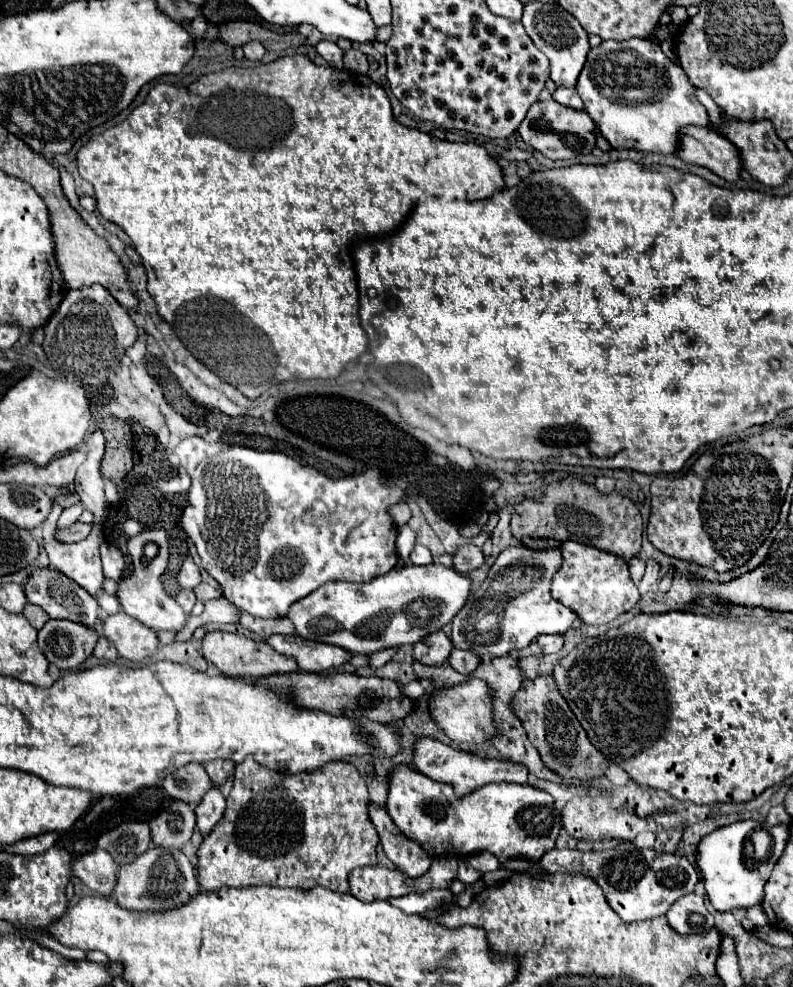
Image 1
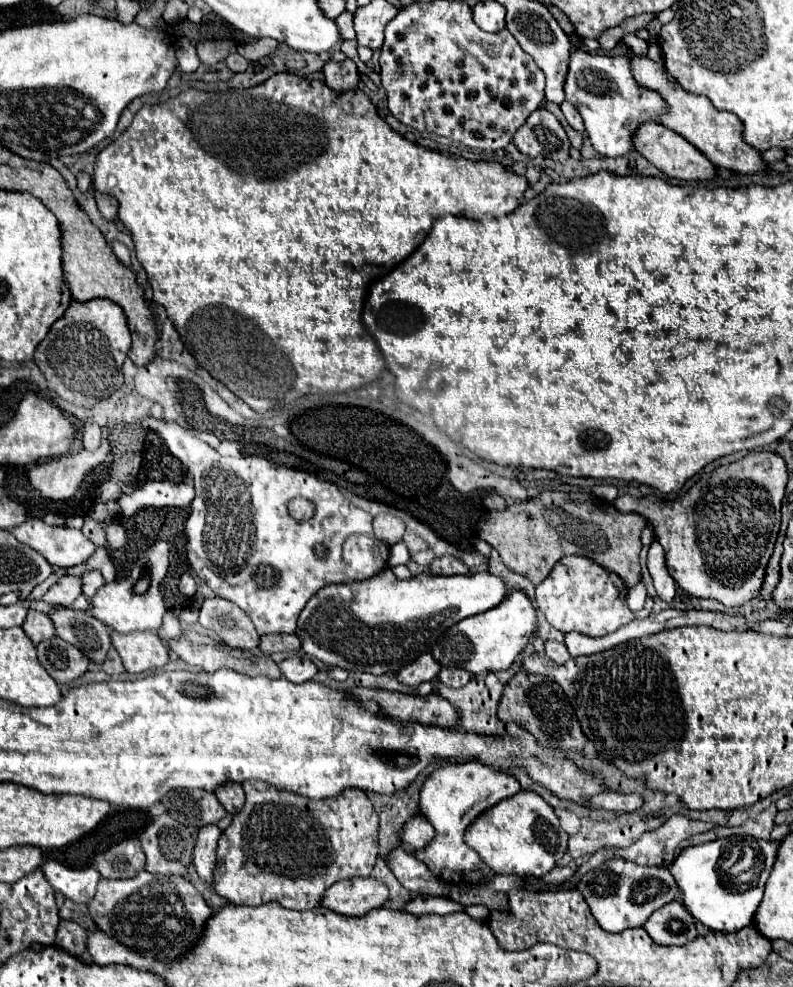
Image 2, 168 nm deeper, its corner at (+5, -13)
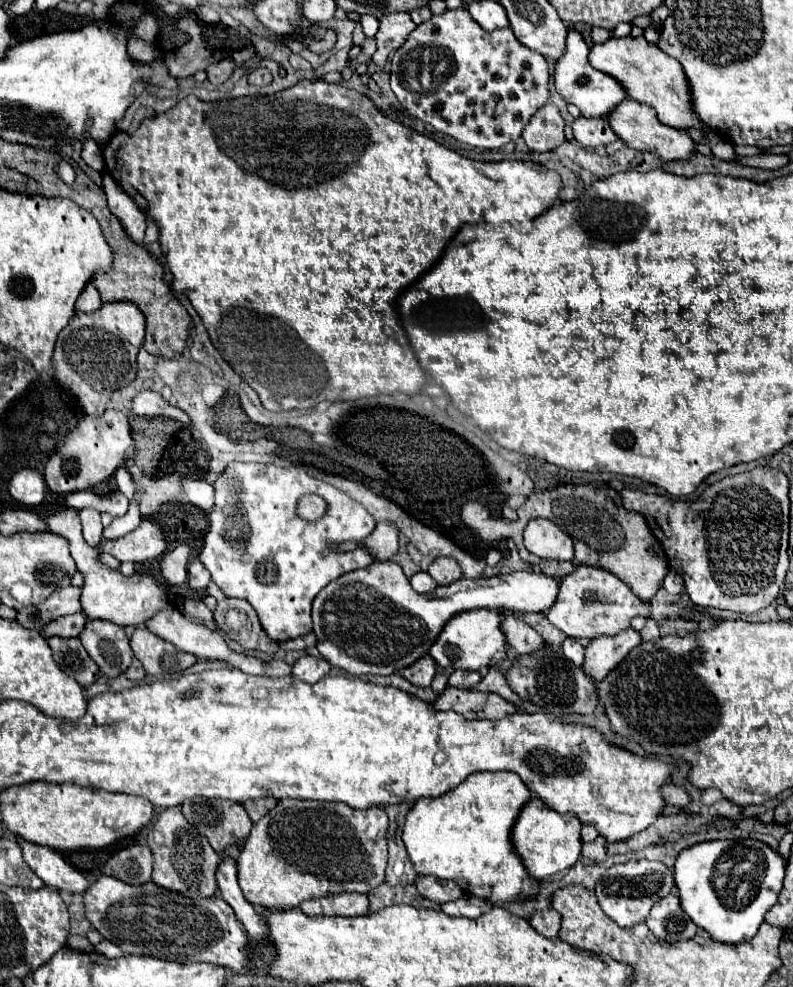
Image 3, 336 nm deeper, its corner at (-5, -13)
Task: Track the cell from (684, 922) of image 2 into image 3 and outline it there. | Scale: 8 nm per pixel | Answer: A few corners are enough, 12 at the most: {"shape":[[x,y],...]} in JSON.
{"shape":[[677,894],[655,902],[645,924],[665,942],[699,930],[683,914]]}

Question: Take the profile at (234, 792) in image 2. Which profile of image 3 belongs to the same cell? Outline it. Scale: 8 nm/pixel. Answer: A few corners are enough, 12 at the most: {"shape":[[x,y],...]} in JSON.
{"shape":[[275,798],[243,802],[253,822],[261,820],[275,806]]}

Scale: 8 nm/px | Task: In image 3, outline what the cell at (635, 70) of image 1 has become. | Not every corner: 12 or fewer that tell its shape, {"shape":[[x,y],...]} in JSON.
{"shape":[[569,28],[555,62],[555,90],[583,116],[605,118],[627,94],[587,62]]}

